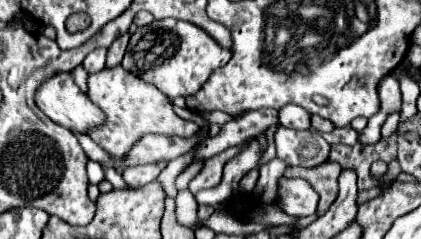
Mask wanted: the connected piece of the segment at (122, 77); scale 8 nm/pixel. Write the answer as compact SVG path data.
M122 66L104 68L88 76L88 96L106 116L104 124L100 124L100 128L92 128L88 136L116 160L124 158L132 150L132 146L146 134L192 138L200 130L200 126L196 126L194 122L176 116L170 100L154 84L140 80L140 76L132 76L132 72L124 70Z

